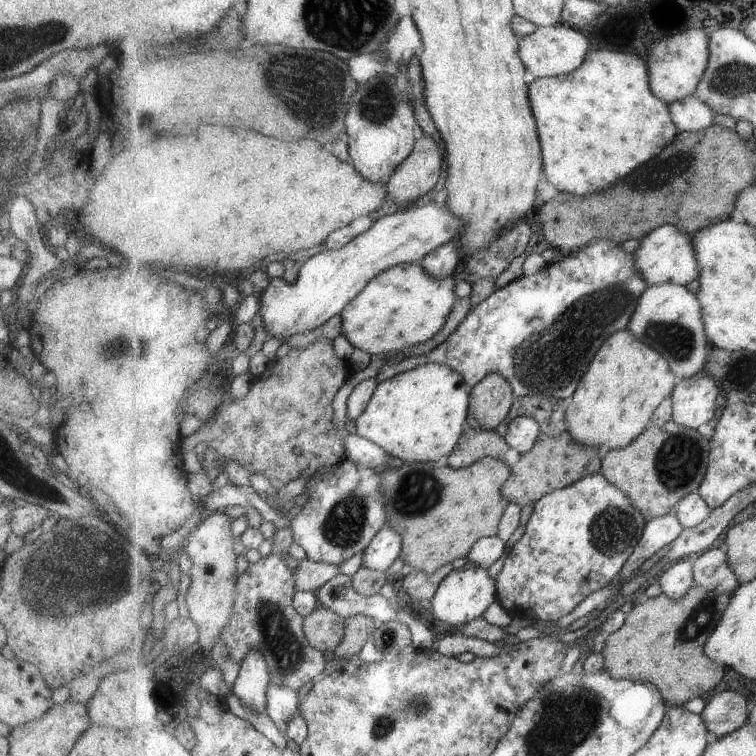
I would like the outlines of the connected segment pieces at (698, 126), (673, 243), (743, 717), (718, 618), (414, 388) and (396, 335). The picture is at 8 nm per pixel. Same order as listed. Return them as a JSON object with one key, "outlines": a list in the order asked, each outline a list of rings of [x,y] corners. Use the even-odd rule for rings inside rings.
{"outlines":[[[[691,95],[687,99],[671,104],[671,112],[679,131],[701,131],[714,125],[715,108],[705,100]]],[[[671,224],[653,230],[649,236],[643,239],[643,244],[635,250],[637,270],[651,285],[675,282],[687,286],[693,280],[698,281],[701,278],[701,266],[699,266],[693,236],[695,236],[695,232],[685,232],[685,230]]],[[[733,690],[717,694],[700,715],[707,722],[712,740],[742,728],[749,720],[752,709],[750,704],[743,694]]],[[[696,584],[681,598],[681,600],[671,600],[667,594],[652,597],[643,604],[639,603],[632,607],[626,616],[626,624],[614,634],[606,639],[606,645],[601,651],[605,654],[605,667],[613,679],[627,679],[638,682],[651,682],[659,686],[661,694],[669,705],[679,705],[683,707],[694,697],[701,697],[717,686],[722,685],[721,680],[725,678],[727,667],[719,662],[715,662],[705,654],[707,640],[714,634],[715,628],[723,620],[726,608],[733,598],[734,592],[715,594],[711,590],[706,590],[703,586]]],[[[429,362],[381,381],[367,410],[355,422],[357,434],[407,463],[443,463],[467,426],[470,389],[459,370]]],[[[420,263],[399,264],[377,278],[373,278],[367,288],[359,294],[340,314],[343,314],[343,331],[353,344],[353,347],[365,353],[384,354],[389,351],[399,352],[409,346],[415,346],[425,342],[443,328],[443,324],[449,322],[449,314],[453,310],[453,304],[458,299],[455,283],[458,276],[447,278],[435,278],[429,274],[429,270],[423,268]]]]}

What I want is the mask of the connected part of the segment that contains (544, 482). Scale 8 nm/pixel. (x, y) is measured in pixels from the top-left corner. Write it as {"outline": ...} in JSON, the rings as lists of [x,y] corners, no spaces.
{"outline":[[[564,431],[558,436],[541,433],[532,451],[523,454],[512,466],[511,477],[502,488],[503,496],[523,507],[535,504],[555,490],[571,486],[597,472],[601,473],[602,460],[597,446],[584,446],[571,436],[571,432]]]}

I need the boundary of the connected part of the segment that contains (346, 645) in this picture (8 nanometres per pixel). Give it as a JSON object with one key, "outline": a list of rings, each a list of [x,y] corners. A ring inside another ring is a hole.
{"outline":[[[357,614],[345,620],[344,640],[334,651],[337,658],[354,659],[365,646],[366,642],[377,631],[379,622],[375,618]]]}

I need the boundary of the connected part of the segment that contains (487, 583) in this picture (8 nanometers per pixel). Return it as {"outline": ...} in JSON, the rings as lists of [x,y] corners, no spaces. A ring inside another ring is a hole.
{"outline":[[[466,558],[465,565],[455,570],[440,586],[432,603],[431,618],[447,622],[451,626],[462,626],[483,617],[487,608],[499,600],[497,580],[489,576],[485,566],[479,566]]]}

